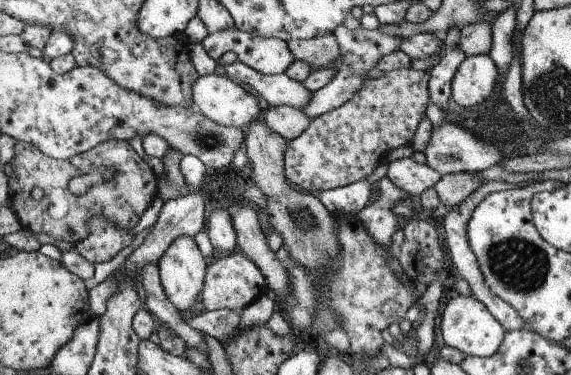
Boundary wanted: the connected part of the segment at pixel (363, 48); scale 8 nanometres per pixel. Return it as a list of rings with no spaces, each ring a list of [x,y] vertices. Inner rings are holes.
[[[344,24],[338,25],[332,33],[336,39],[337,47],[339,48],[339,55],[341,59],[341,64],[336,72],[336,75],[327,83],[318,89],[310,97],[308,105],[304,105],[302,109],[299,109],[306,115],[310,117],[310,120],[326,111],[336,109],[341,105],[344,105],[350,97],[354,97],[354,93],[360,89],[360,85],[364,83],[366,79],[366,72],[368,72],[373,67],[376,67],[376,63],[381,57],[392,53],[393,51],[398,51],[400,47],[400,41],[404,41],[402,37],[394,37],[394,35],[388,35],[384,31],[380,31],[377,28],[373,30],[366,30],[364,28],[346,29]]]

